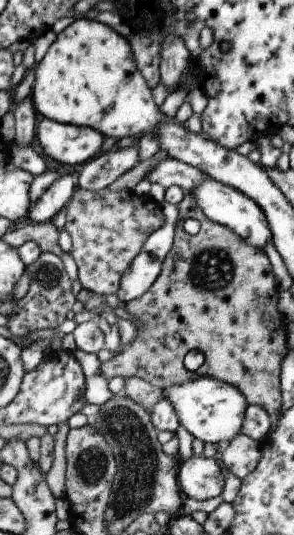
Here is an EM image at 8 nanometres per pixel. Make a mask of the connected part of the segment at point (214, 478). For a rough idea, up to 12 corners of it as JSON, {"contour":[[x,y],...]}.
{"contour":[[193,453],[180,462],[185,498],[201,502],[222,493],[222,463]]}

